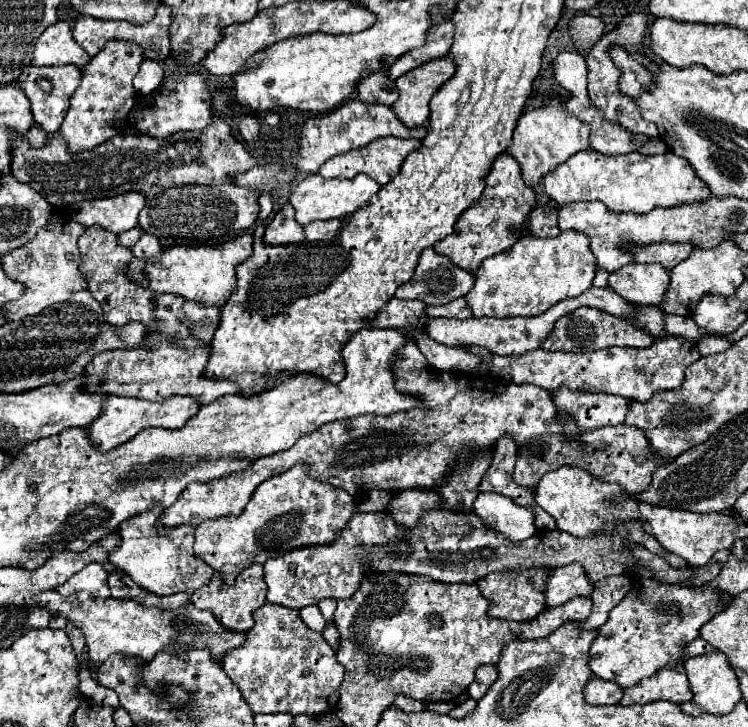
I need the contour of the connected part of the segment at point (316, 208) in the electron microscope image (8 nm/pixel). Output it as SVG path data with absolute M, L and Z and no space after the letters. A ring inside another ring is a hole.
M308 175L292 191L290 203L296 211L296 215L294 215L296 221L300 225L308 225L310 221L316 221L316 219L326 221L326 219L338 219L338 217L352 215L360 207L368 205L370 197L376 195L378 191L380 191L380 185L368 175L356 175L352 181L350 179L324 179L320 175Z

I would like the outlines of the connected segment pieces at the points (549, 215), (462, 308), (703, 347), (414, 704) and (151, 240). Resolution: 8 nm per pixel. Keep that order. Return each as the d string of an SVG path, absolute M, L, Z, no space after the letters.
M552 199L546 205L552 205L554 209L536 207L530 213L530 233L536 237L558 237L560 229L558 229L558 221L556 221L556 217L558 217L556 209L560 209L560 205Z
M464 297L452 301L452 303L446 303L442 307L426 307L426 313L428 317L446 317L446 319L468 319L472 315L472 311L466 307L466 301Z
M706 337L698 343L698 349L702 355L712 355L712 353L720 353L724 351L724 347L730 347L730 343L722 337Z
M398 697L396 701L394 701L400 709L404 709L404 711L422 711L424 709L424 703L422 701L412 701L412 699L408 699L408 697Z
M142 233L142 237L130 247L130 251L134 253L134 257L138 259L150 259L150 257L156 257L162 253L162 247L160 247L160 241L156 239L156 235L152 233Z

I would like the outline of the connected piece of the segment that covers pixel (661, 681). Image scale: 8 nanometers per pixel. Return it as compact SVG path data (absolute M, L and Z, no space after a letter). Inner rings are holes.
M666 665L664 669L660 669L660 673L654 673L652 677L626 687L620 705L650 703L658 699L666 699L672 703L684 703L692 699L684 665Z

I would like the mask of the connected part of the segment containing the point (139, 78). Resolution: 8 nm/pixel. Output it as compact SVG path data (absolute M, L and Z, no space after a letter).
M144 59L138 75L134 77L134 89L140 95L148 95L164 83L164 77L166 77L166 71L164 71L164 65L160 61Z

